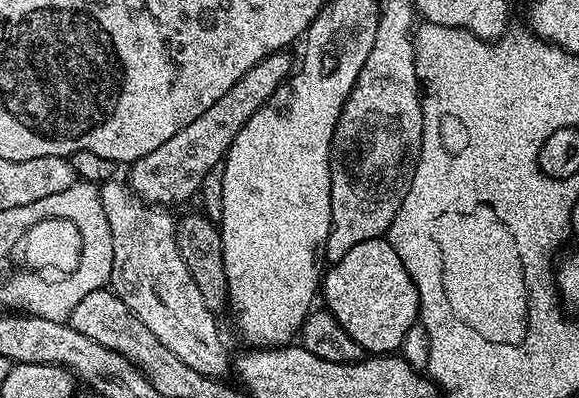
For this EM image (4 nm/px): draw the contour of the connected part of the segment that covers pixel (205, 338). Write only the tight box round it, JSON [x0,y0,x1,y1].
[101,178,232,379]

